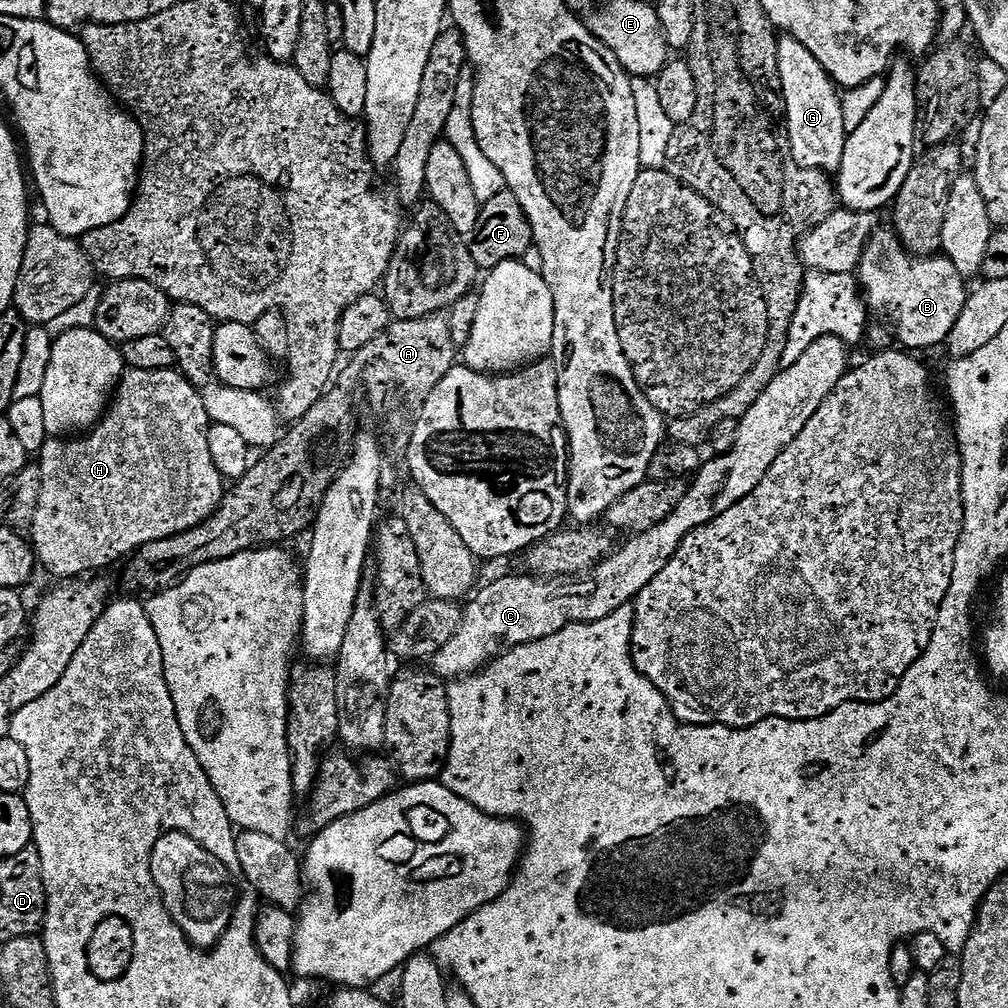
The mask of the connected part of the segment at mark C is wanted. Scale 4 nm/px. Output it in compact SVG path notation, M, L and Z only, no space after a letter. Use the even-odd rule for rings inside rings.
M823 336L810 346L806 346L798 362L781 367L774 382L770 382L770 386L762 390L762 398L758 398L758 402L754 402L754 406L750 406L750 410L746 410L746 414L739 417L733 448L729 453L713 455L712 460L705 459L701 463L700 471L691 477L690 483L685 487L683 498L678 502L678 506L674 506L670 518L666 518L666 522L658 522L658 526L650 530L635 533L631 538L625 539L628 541L621 548L619 545L611 556L596 565L592 571L572 579L541 578L531 574L504 576L501 580L486 585L484 589L481 587L471 597L472 604L463 605L464 617L458 626L458 634L454 634L454 638L450 638L450 642L446 642L446 646L442 646L442 650L431 657L431 671L441 678L470 676L495 660L505 649L517 648L519 644L538 642L542 638L550 638L550 634L558 634L558 630L571 624L598 622L598 618L606 618L606 614L614 614L614 610L632 604L636 595L646 590L646 586L654 582L658 574L662 574L670 558L674 558L678 546L682 546L682 542L691 532L706 526L714 518L726 514L730 506L742 502L742 498L746 498L746 494L750 494L754 486L758 486L758 482L766 478L766 470L774 466L778 454L782 454L782 450L786 450L786 446L790 446L790 442L794 442L794 438L802 434L806 422L810 422L818 406L822 406L824 399L834 391L844 373L848 371L850 367L848 352L850 352L849 345L844 341L836 336Z

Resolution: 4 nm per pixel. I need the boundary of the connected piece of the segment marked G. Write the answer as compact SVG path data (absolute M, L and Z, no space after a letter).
M784 36L778 43L778 74L779 89L784 98L788 145L794 162L798 162L800 168L839 173L848 131L844 129L837 85L832 83L826 70L822 70L818 58L814 58L814 54L810 54L810 50L793 36Z

